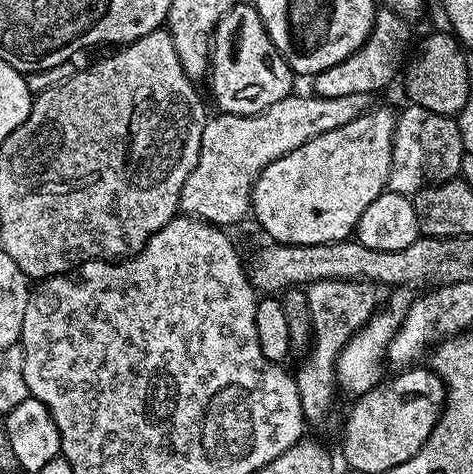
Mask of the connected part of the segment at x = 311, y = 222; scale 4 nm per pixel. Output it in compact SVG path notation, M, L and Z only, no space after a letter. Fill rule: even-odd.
M378 107L350 121L350 125L342 125L342 129L330 129L330 133L306 141L306 145L298 145L298 149L278 157L278 161L262 169L252 187L250 211L253 216L256 214L269 240L290 245L322 245L341 243L355 232L358 217L366 213L374 197L385 191L390 177L392 134L396 128L397 112L388 107Z

